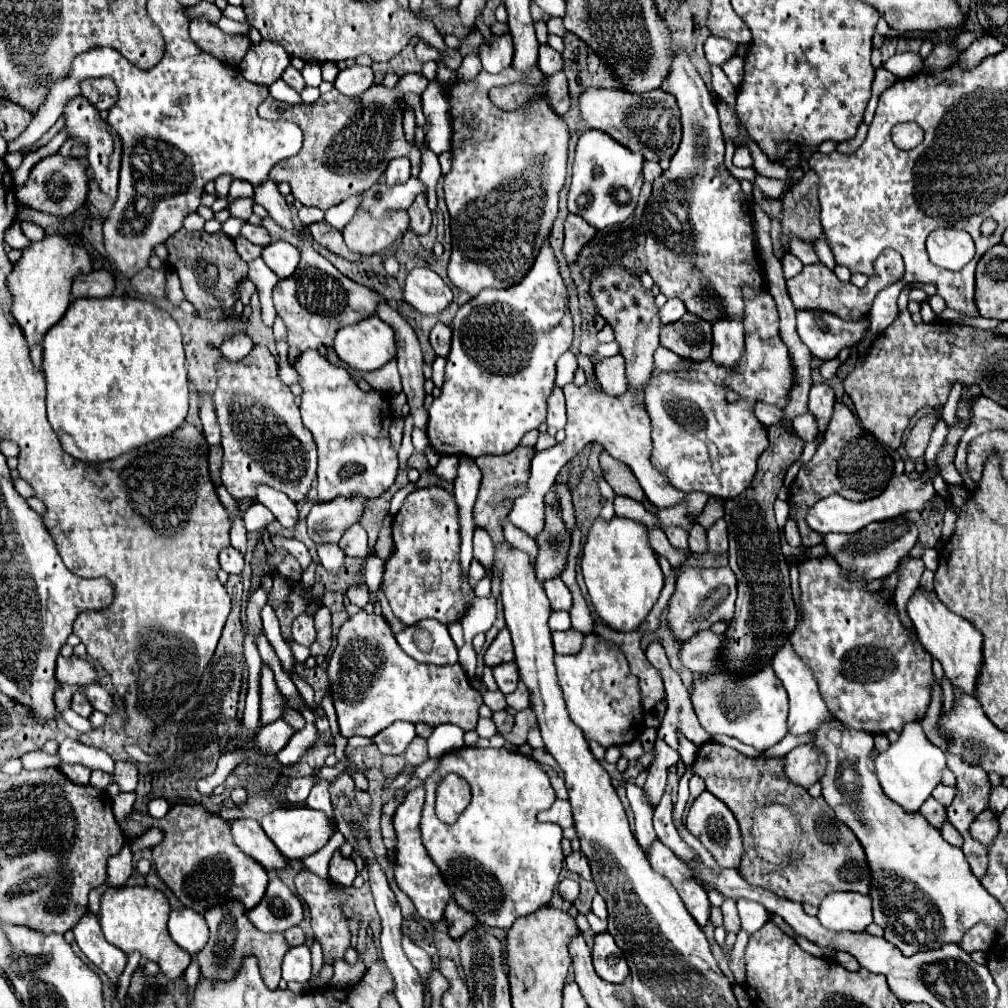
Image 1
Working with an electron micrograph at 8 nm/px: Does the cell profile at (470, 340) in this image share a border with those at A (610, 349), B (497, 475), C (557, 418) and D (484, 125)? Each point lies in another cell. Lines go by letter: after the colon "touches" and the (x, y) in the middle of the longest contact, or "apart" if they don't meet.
A: apart
B: touches (497, 455)
C: touches (547, 404)
D: touches (521, 280)

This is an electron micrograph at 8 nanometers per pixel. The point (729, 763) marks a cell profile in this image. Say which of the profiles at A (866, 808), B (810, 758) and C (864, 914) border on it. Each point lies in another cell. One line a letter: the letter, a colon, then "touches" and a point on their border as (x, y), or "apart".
A: touches (855, 837)
B: touches (788, 779)
C: touches (843, 891)

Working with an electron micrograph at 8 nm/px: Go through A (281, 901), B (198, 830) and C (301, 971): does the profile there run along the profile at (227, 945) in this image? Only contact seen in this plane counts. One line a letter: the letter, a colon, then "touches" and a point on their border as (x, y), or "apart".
A: touches (260, 929)
B: touches (226, 903)
C: touches (282, 961)

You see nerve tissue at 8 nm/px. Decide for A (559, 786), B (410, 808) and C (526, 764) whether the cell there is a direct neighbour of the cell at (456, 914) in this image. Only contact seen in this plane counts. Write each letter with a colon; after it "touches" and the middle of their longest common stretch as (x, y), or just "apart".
A: apart
B: touches (447, 908)
C: touches (465, 910)

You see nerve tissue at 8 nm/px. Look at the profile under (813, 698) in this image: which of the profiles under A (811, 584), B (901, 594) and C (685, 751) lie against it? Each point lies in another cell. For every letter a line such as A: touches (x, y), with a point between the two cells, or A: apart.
A: touches (813, 677)
B: apart
C: apart

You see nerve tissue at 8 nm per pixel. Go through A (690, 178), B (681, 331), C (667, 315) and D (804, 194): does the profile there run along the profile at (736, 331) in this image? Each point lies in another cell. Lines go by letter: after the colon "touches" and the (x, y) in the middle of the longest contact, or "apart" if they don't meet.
A: touches (728, 318)
B: touches (712, 341)
C: apart
D: apart

